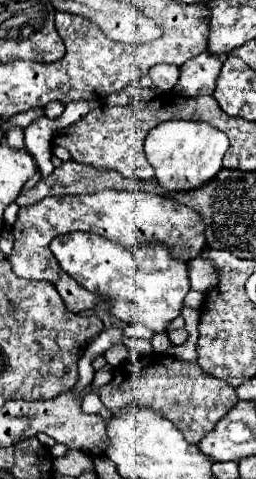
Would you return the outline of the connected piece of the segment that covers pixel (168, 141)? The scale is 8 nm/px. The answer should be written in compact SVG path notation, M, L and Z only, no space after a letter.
M169 120L155 126L145 140L145 154L155 170L155 180L169 192L191 190L209 182L219 170L223 156L229 148L229 140L221 130L215 130L207 122Z

